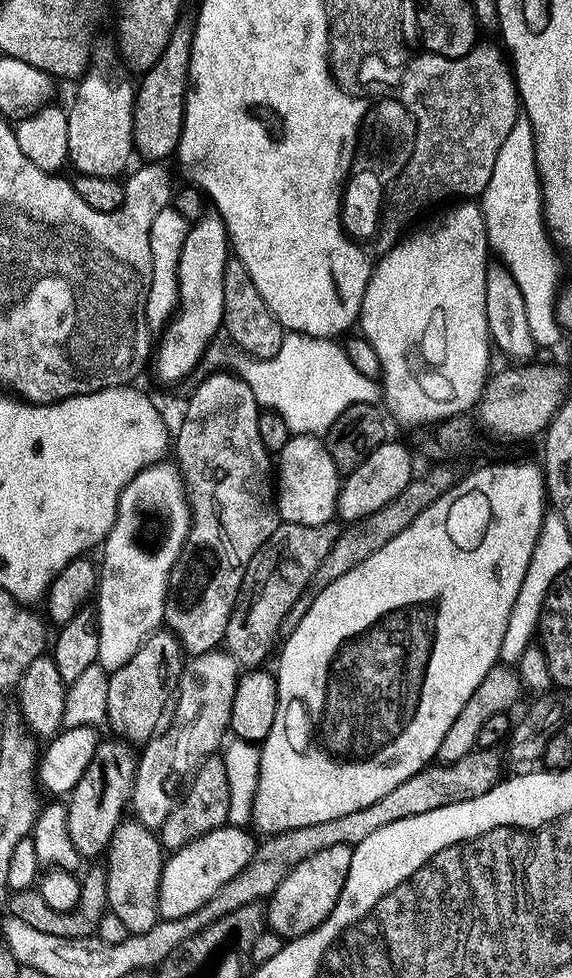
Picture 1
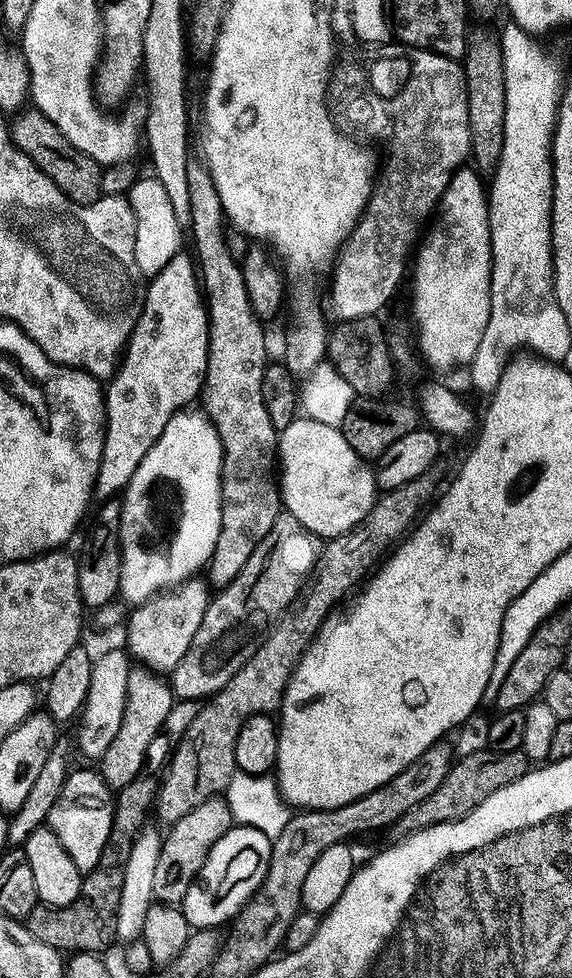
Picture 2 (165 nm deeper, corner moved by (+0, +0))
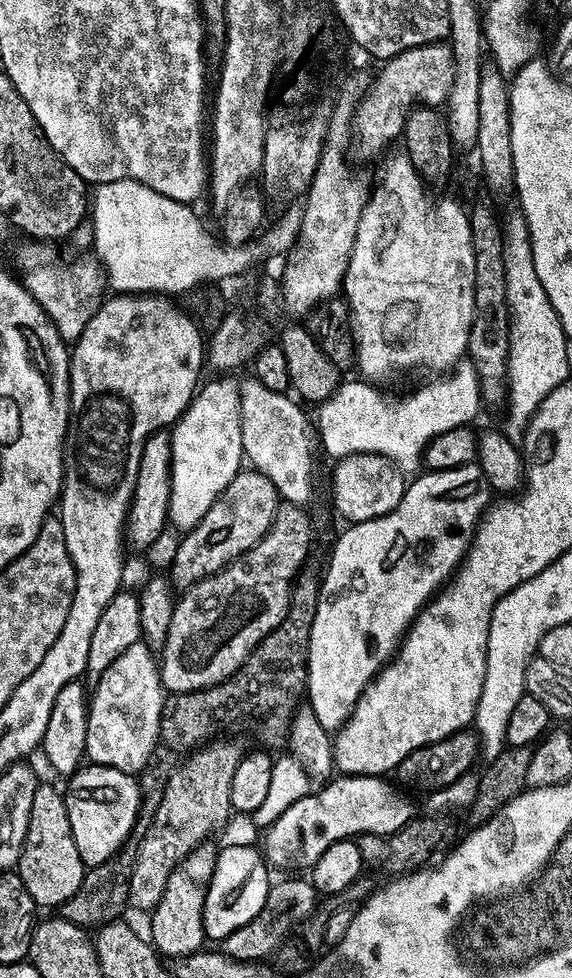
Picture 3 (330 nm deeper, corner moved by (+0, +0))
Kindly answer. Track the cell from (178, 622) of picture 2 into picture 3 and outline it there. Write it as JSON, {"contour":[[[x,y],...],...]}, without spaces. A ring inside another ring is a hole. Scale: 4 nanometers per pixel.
{"contour":[[[255,470],[237,472],[210,510],[206,510],[204,517],[179,537],[177,553],[170,569],[173,585],[180,590],[186,589],[220,572],[231,560],[238,559],[242,553],[254,547],[272,525],[281,503],[270,478]]]}

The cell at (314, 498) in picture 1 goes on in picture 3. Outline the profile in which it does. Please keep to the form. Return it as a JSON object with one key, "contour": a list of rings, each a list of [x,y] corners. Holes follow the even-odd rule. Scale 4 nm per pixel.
{"contour":[[[346,456],[337,459],[335,464],[336,469],[332,472],[332,504],[344,522],[357,524],[385,516],[390,514],[390,510],[394,510],[394,506],[398,506],[398,502],[402,502],[402,494],[406,487],[405,473],[384,456]]]}

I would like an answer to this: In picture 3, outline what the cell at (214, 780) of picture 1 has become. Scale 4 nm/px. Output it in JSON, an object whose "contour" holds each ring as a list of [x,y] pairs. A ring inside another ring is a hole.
{"contour":[[[205,842],[194,846],[190,854],[174,868],[174,874],[166,882],[166,890],[150,913],[152,936],[150,943],[161,957],[183,957],[193,955],[205,947],[204,907],[210,882],[214,878],[214,866],[218,855],[217,845]]]}

